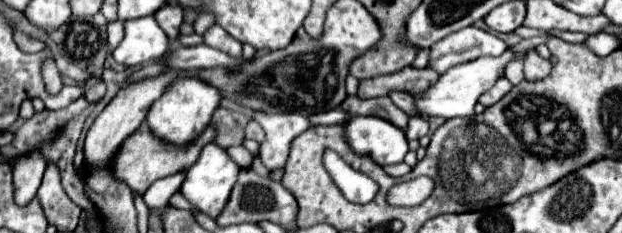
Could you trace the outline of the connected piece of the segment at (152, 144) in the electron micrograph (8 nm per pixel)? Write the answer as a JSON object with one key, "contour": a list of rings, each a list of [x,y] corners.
{"contour":[[[142,123],[122,145],[120,145],[120,151],[114,155],[112,163],[110,163],[110,169],[112,169],[112,175],[120,181],[124,181],[132,193],[138,193],[138,195],[144,195],[144,191],[156,181],[156,179],[162,179],[162,177],[168,177],[176,171],[182,171],[182,169],[188,169],[196,163],[198,155],[200,155],[200,149],[206,145],[206,143],[212,143],[214,139],[214,129],[206,129],[200,139],[196,139],[196,143],[190,143],[188,147],[184,149],[178,149],[174,145],[168,145],[168,143],[162,143],[158,137],[154,137],[150,133],[150,127],[146,123]]]}

